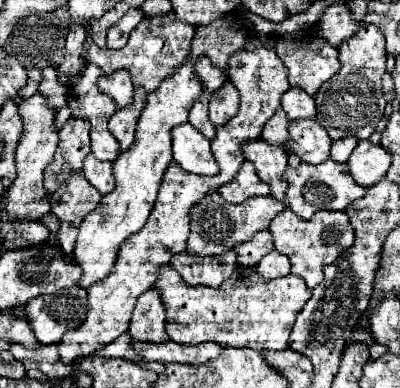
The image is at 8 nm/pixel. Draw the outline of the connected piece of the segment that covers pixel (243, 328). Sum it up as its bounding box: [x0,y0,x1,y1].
[154,266,312,350]

